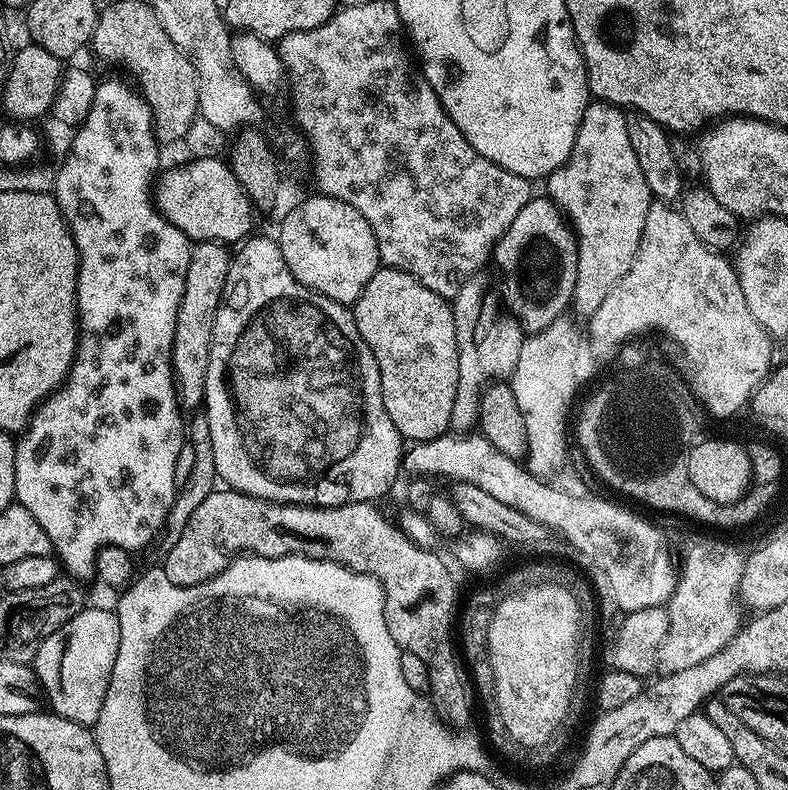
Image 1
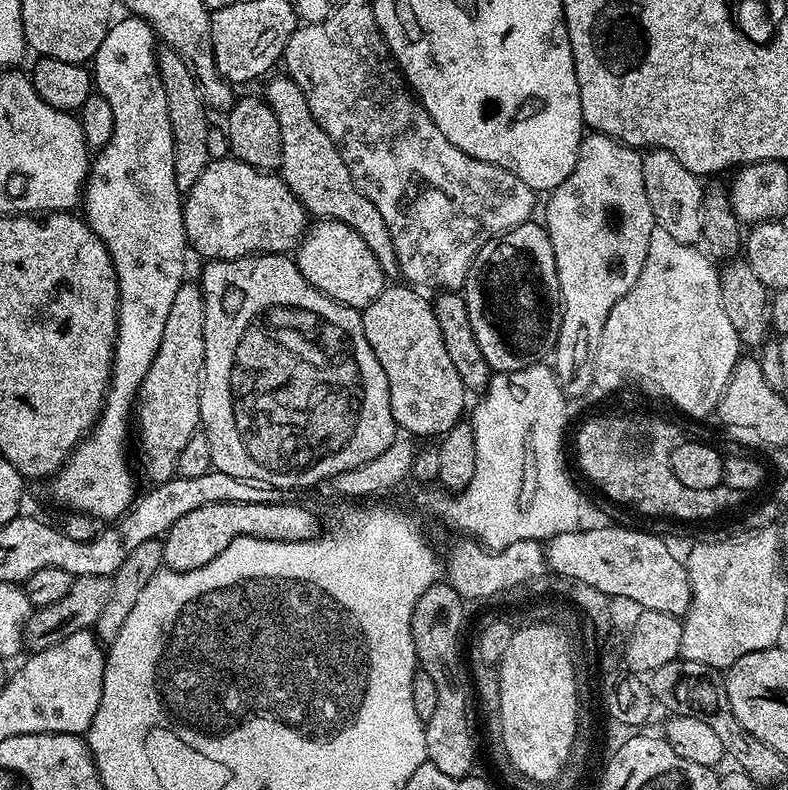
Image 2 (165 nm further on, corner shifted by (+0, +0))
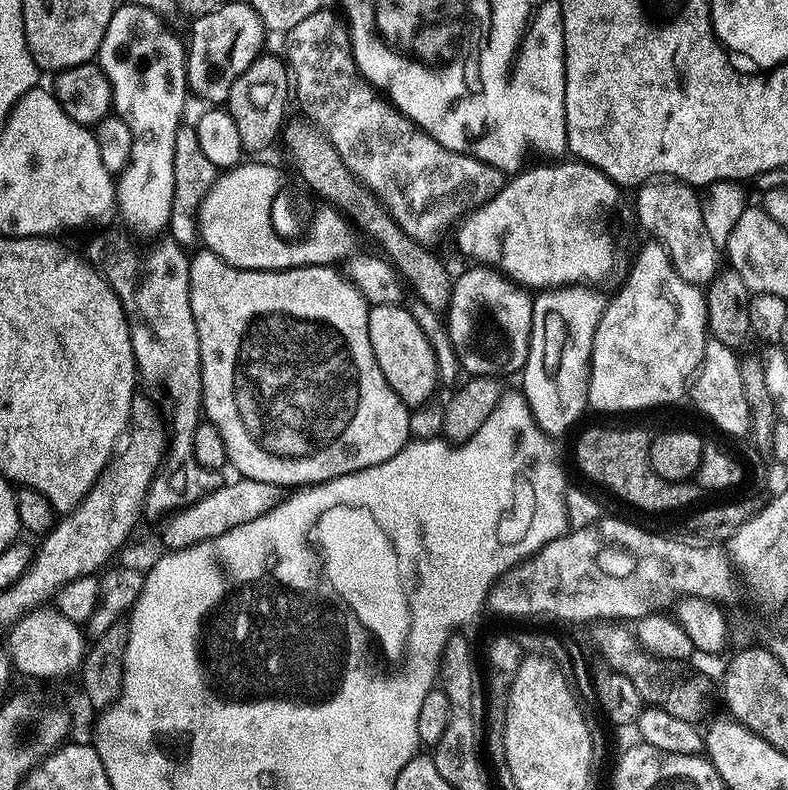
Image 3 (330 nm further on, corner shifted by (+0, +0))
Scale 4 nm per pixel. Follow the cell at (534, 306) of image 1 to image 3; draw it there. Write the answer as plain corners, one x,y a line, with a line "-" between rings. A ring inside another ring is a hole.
471,266
452,285
452,301
448,304
446,323
450,342
454,342
461,369
469,377
490,376
505,378
523,373
532,342
532,301
529,289
509,280
503,272
491,266

